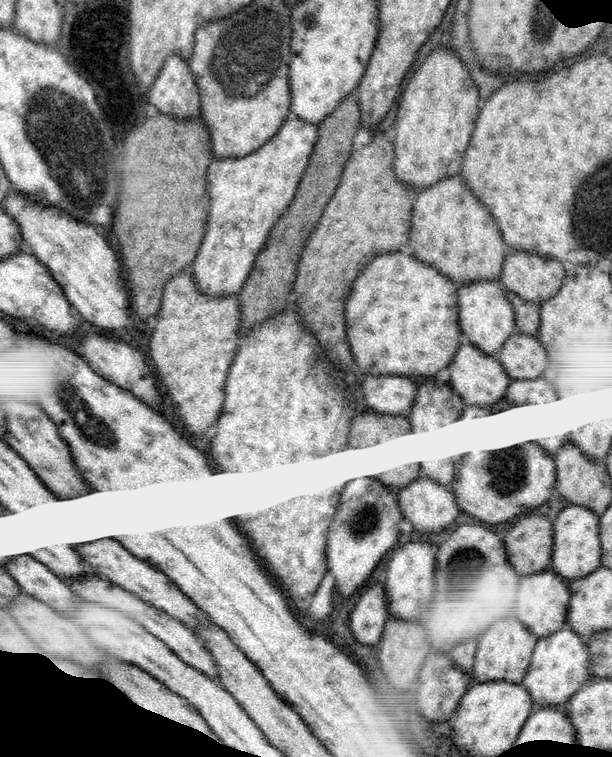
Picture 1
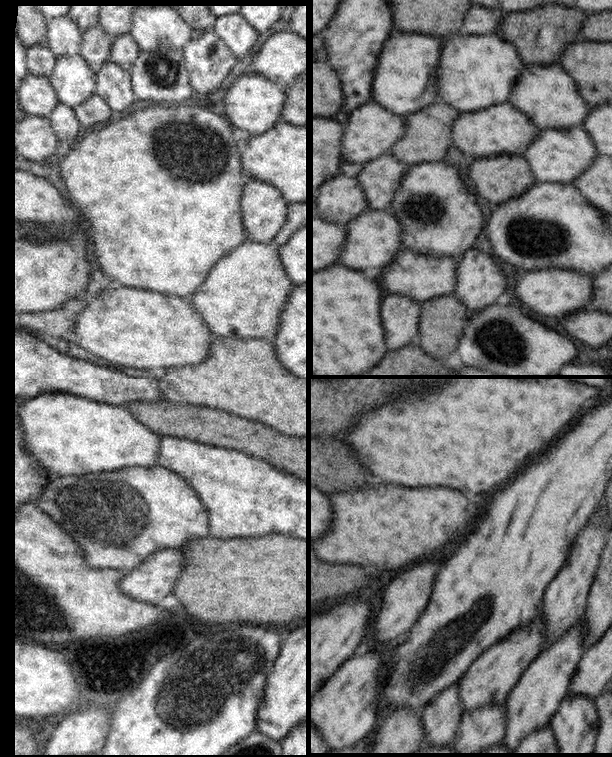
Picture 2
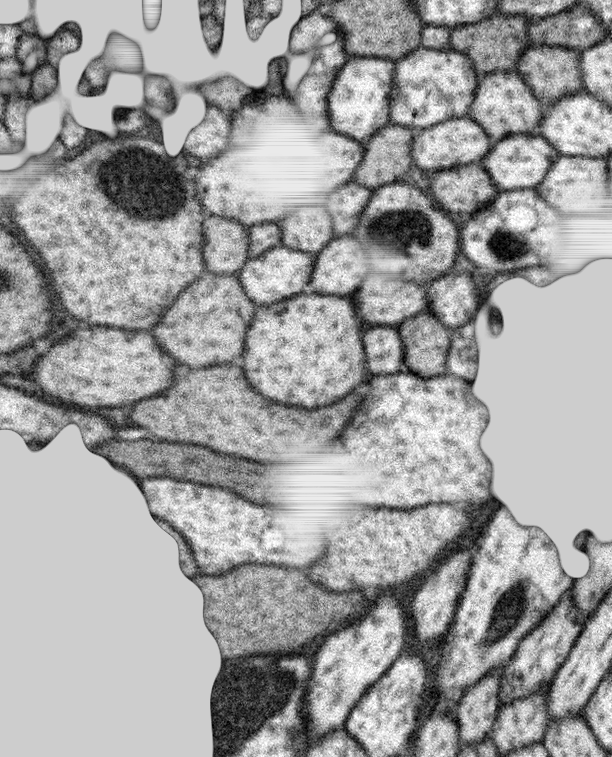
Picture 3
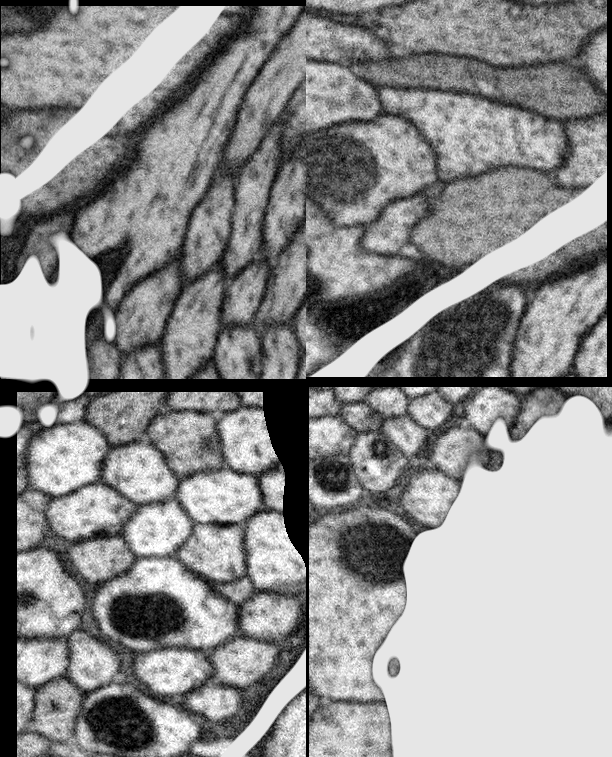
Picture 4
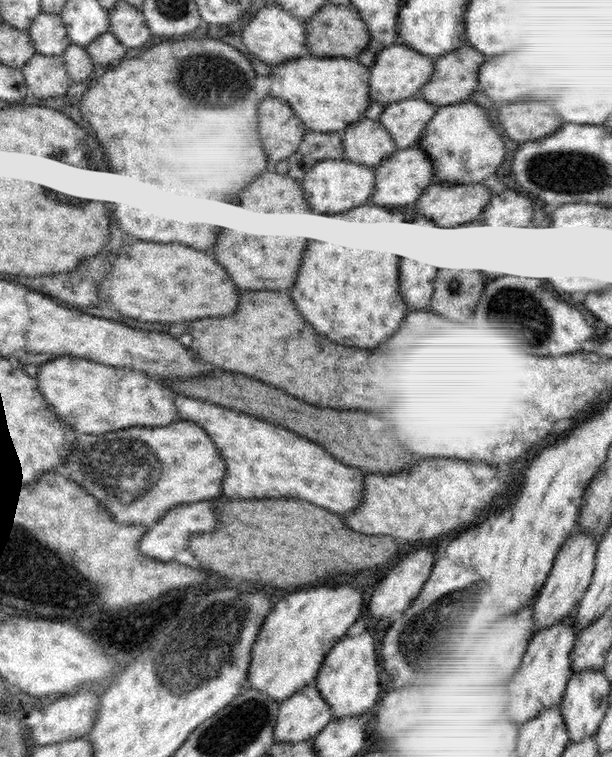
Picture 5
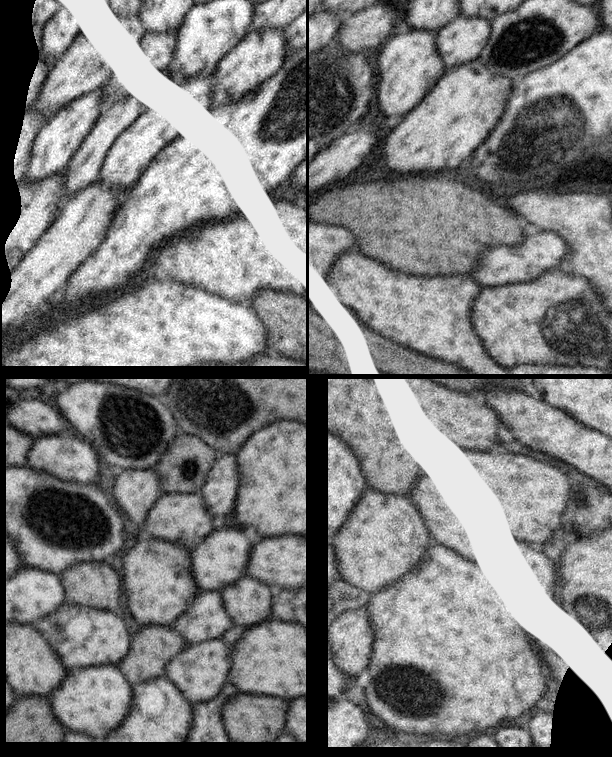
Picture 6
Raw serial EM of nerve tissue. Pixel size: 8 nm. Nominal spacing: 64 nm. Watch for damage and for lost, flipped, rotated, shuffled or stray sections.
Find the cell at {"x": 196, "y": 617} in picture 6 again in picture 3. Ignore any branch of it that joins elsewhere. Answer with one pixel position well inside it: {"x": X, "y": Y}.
{"x": 346, "y": 205}

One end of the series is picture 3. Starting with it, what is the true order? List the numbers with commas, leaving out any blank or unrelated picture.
3, 1, 2, 4, 5, 6

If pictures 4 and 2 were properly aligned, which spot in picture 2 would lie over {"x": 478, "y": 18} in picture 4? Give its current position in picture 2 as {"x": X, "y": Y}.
{"x": 275, "y": 386}

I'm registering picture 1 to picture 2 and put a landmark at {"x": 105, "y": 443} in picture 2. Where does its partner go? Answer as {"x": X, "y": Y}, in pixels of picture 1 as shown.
{"x": 317, "y": 75}

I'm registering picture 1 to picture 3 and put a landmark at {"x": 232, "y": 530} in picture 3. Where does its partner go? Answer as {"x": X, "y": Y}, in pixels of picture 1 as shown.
{"x": 249, "y": 198}

